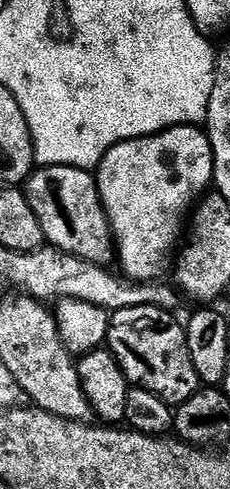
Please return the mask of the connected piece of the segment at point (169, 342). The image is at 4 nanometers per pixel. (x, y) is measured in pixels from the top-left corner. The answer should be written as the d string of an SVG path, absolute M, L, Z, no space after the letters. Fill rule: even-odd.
M158 307L119 309L110 314L109 331L105 337L107 349L115 357L126 381L133 387L155 393L155 397L174 409L203 387L191 365L185 329L180 322L177 324L177 317Z

